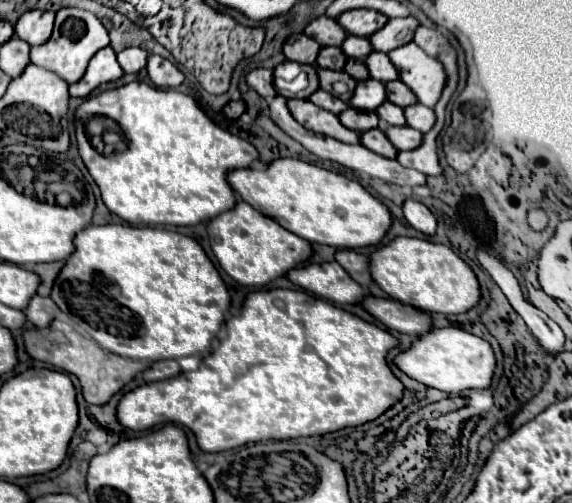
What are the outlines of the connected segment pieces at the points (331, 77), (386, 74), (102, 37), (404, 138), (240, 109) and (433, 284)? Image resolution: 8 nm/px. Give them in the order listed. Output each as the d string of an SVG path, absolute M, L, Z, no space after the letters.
M319 70L319 80L321 80L321 88L331 92L333 94L333 84L335 82L345 82L349 86L349 94L353 94L355 86L357 86L357 80L353 80L351 76L347 76L347 72L333 72L333 70Z
M371 52L365 58L365 64L371 72L371 78L377 78L377 80L383 80L383 82L399 80L399 70L393 66L389 56L383 54L383 52Z
M61 8L57 12L55 30L53 30L53 36L49 38L49 42L41 44L41 48L31 48L31 62L35 66L55 72L67 84L75 84L85 74L85 68L87 68L89 60L93 58L93 54L97 50L109 46L109 42L111 42L109 32L105 30L105 26L101 24L101 20L95 14L91 14L87 10L79 10L79 8Z
M389 126L385 130L385 134L389 134L389 138L393 140L395 148L399 148L399 150L415 150L423 142L423 134L419 130L409 128L409 126L405 126L405 128L401 128L401 126Z
M233 100L233 102L229 102L229 104L223 108L223 114L225 114L227 118L233 118L233 120L237 120L243 112L245 112L243 100Z
M395 238L371 254L373 280L393 298L425 312L463 314L481 300L481 286L471 266L449 246L419 238Z

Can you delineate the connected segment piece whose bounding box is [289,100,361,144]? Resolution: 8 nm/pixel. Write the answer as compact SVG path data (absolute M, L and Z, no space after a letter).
M289 100L289 110L299 124L303 124L305 128L309 128L317 134L337 138L345 144L359 144L359 140L361 140L361 132L345 128L335 114L315 106L309 100Z

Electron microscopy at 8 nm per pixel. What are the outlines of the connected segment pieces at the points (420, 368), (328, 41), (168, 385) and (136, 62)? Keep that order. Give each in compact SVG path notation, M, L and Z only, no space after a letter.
M451 326L451 328L435 328L423 334L417 342L413 342L409 350L401 352L395 358L395 364L413 380L455 396L463 390L489 388L495 374L497 360L487 340Z
M321 16L317 20L313 20L307 28L305 28L307 36L313 36L313 40L317 40L323 48L325 46L341 46L347 38L347 32L339 26L339 22L335 18L329 16Z
M275 288L275 290L267 290L267 292L253 292L245 298L241 316L231 316L227 320L227 338L221 340L221 344L215 352L211 352L207 358L203 358L203 362L199 364L197 370L183 372L181 376L175 376L173 380L151 382L151 384L145 384L145 386L131 390L129 394L125 394L121 398L121 402L117 406L117 418L125 428L131 428L131 430L149 430L149 428L153 428L157 424L165 424L165 422L187 426L189 430L193 430L193 434L197 436L199 448L205 452L223 452L223 450L231 450L231 448L237 448L237 446L249 444L249 442L257 442L257 440L289 440L289 438L317 436L317 434L337 432L337 430L351 428L351 426L361 426L361 424L367 424L367 422L379 418L383 412L387 412L395 402L399 402L403 398L403 384L391 372L391 368L387 364L387 354L395 346L399 346L399 340L389 330L383 330L381 326L377 326L373 322L361 320L359 316L355 316L343 308L337 308L323 298L307 294L305 290Z
M129 48L129 50L119 52L117 60L119 60L125 74L137 74L141 68L145 68L147 56L149 54L145 50L141 50L141 48Z

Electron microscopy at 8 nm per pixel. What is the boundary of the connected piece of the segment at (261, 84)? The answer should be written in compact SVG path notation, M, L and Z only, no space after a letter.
M257 68L253 72L249 72L247 76L247 84L257 90L263 98L271 100L277 96L277 90L273 86L273 72L271 70L265 70L265 68Z

